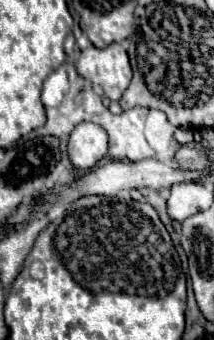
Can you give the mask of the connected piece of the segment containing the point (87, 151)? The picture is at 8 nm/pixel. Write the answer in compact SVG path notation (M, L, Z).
M81 122L73 128L67 142L67 154L75 168L89 170L107 154L107 134L101 126Z

